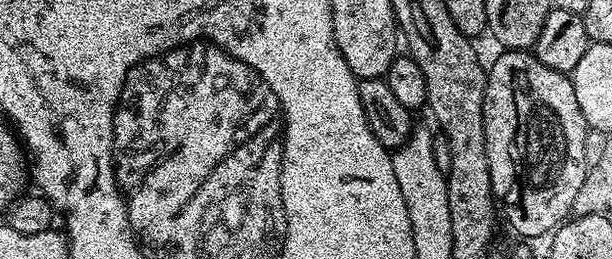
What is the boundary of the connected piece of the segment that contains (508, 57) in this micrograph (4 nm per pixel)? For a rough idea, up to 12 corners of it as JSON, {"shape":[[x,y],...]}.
{"shape":[[489,65],[484,128],[520,128],[519,237],[553,233],[588,171],[574,81]]}

